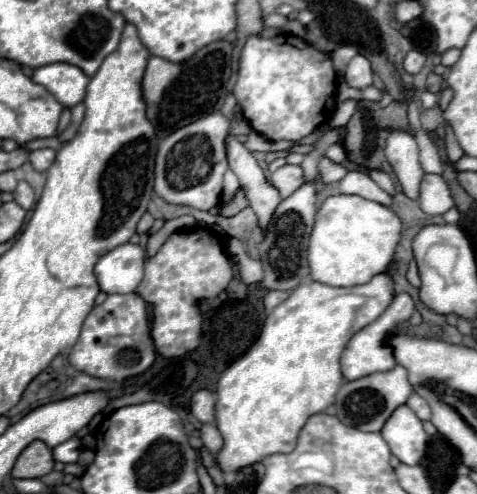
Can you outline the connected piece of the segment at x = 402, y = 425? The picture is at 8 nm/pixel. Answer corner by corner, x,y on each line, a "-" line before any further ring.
399,406
385,422
381,436
389,444
391,452
409,466
415,466
427,448
427,434
423,422
409,410
409,406

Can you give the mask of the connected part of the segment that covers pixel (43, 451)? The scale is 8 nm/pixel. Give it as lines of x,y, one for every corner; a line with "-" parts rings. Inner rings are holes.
41,440
31,442
17,458
11,476
13,478
41,478
53,470
53,454

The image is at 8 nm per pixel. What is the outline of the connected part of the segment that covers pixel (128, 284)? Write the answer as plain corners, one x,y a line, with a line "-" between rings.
121,244
99,258
95,264
95,276
101,292
105,294
129,294
143,278
145,250
137,244

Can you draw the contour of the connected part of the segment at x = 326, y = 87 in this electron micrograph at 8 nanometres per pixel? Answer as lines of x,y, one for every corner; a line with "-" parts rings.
249,36
237,70
233,96
245,120
267,140
301,140
327,122
335,100
335,68
329,52
321,52
297,36
261,38

